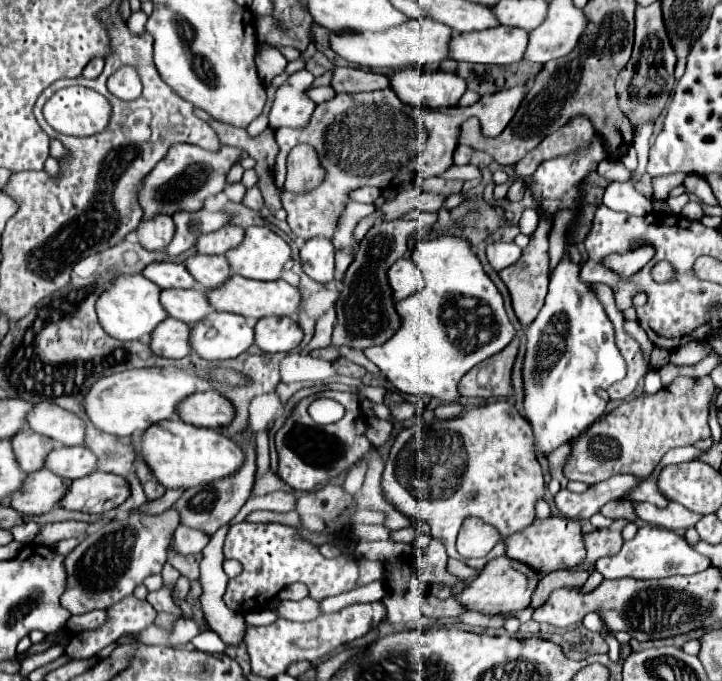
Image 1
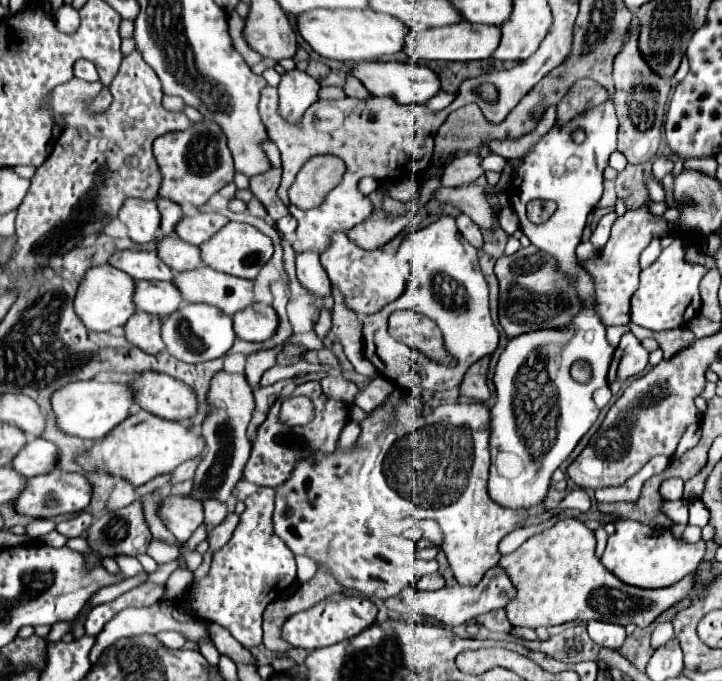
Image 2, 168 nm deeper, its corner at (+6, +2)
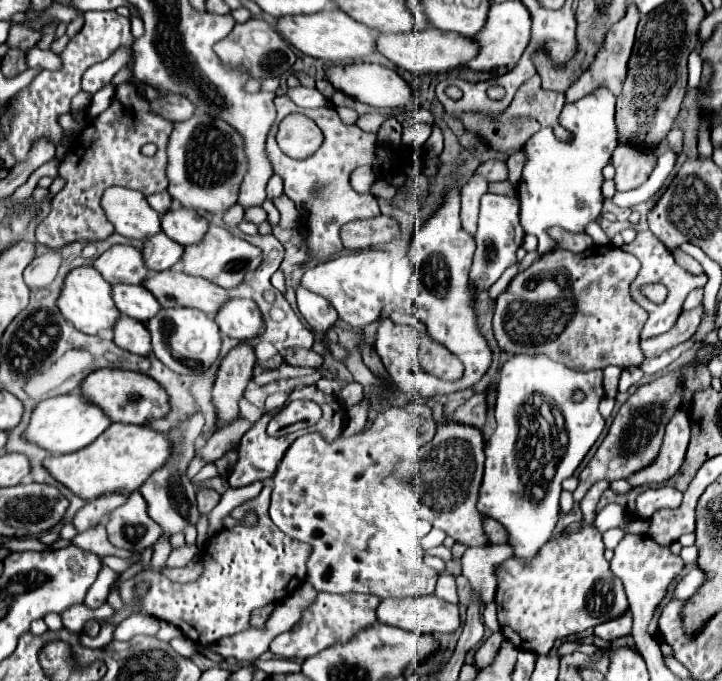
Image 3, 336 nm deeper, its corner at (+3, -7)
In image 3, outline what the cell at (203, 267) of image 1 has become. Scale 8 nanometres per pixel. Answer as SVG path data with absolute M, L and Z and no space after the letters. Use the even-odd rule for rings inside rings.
M160 232L158 236L146 240L142 254L150 272L164 272L174 268L182 260L184 246L180 246L178 242L170 240L164 232Z

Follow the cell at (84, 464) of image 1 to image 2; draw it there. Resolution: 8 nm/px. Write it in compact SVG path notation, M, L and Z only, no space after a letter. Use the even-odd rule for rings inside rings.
M33 439L13 457L11 469L15 469L23 477L49 473L55 469L55 457L57 449L53 443L45 439Z

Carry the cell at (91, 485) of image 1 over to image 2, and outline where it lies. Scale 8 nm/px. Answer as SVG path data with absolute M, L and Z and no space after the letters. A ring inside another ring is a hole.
M53 469L51 473L35 475L35 477L27 479L23 491L13 501L13 511L17 515L25 515L31 519L49 519L49 517L55 517L61 513L83 511L85 505L89 505L89 499L91 499L91 485L87 483L87 479L83 475L63 473L59 469Z

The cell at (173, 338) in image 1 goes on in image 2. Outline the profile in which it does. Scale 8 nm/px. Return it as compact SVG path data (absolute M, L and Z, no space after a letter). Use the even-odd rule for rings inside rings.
M137 311L129 317L129 321L123 325L125 337L129 343L139 347L145 353L161 353L163 341L159 337L159 319L151 313Z

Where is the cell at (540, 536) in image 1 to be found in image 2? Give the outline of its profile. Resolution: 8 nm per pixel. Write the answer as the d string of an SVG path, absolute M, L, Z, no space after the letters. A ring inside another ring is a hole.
M561 519L557 521L551 529L529 537L517 551L503 555L499 559L499 567L505 569L509 575L513 587L517 589L517 595L507 603L507 619L511 621L513 627L553 627L561 625L567 621L607 621L607 623L617 623L617 625L629 625L635 623L637 627L647 627L653 623L663 611L667 611L671 605L681 601L689 589L693 587L693 575L687 575L679 583L667 587L667 589L657 589L657 591L647 591L647 589L635 589L631 585L623 585L613 573L605 569L601 559L595 555L595 533L583 525L579 519Z

